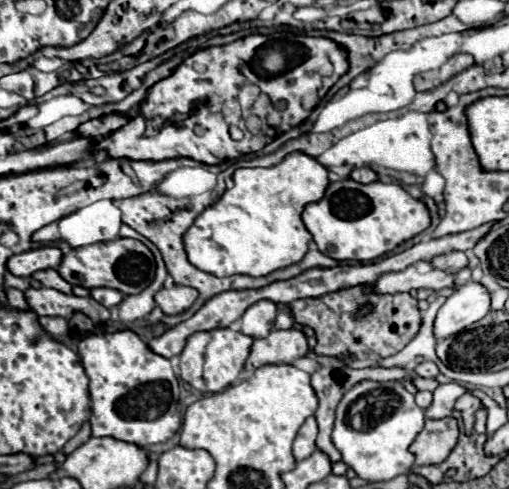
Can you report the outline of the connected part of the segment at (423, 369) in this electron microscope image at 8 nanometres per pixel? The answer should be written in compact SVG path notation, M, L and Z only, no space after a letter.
M423 361L423 363L419 363L419 365L413 367L413 373L419 375L419 377L437 377L439 369L431 361Z

